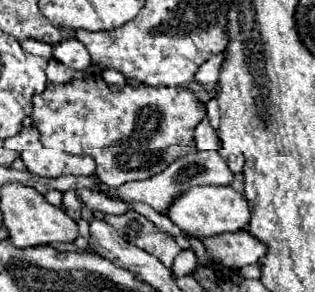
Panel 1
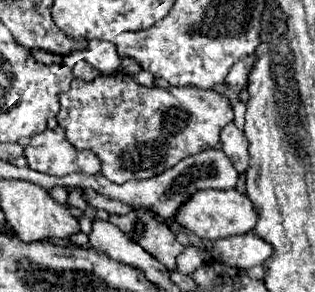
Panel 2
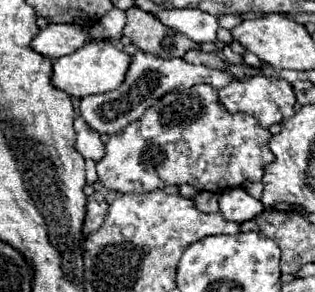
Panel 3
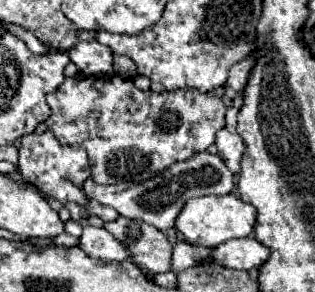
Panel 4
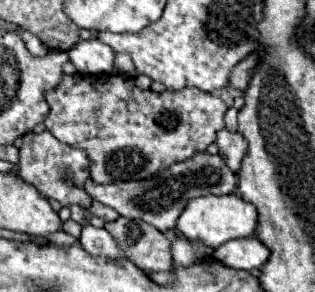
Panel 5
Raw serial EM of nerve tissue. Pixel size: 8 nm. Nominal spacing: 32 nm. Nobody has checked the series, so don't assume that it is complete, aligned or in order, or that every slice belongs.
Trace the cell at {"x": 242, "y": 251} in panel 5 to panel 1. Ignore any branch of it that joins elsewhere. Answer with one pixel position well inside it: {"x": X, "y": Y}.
{"x": 234, "y": 251}

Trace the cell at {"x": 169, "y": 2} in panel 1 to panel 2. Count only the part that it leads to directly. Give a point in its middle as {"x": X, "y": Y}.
{"x": 215, "y": 23}

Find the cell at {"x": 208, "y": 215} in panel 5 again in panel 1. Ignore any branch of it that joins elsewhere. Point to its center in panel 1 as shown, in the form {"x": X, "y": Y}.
{"x": 205, "y": 211}

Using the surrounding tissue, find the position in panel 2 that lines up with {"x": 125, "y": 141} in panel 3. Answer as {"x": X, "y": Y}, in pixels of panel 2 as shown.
{"x": 200, "y": 138}

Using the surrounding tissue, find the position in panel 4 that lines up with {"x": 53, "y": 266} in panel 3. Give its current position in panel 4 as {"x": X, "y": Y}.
{"x": 285, "y": 33}

